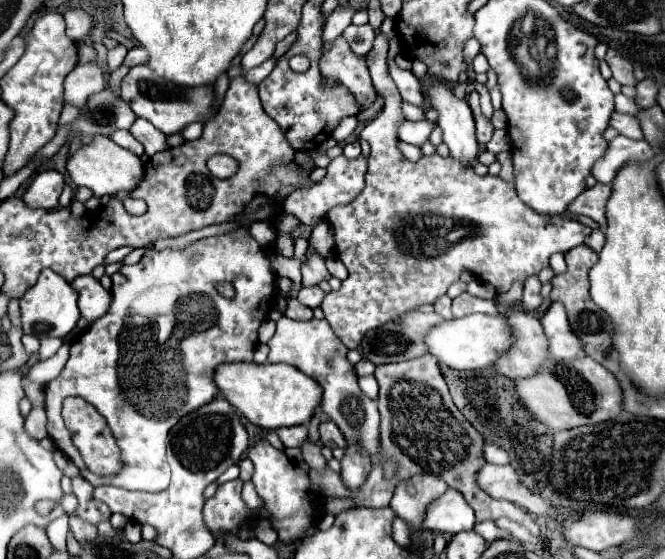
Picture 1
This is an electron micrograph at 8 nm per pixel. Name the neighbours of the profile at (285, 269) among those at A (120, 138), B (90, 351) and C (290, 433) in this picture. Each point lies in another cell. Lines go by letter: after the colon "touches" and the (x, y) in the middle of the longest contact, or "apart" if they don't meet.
A: apart
B: touches (271, 266)
C: apart

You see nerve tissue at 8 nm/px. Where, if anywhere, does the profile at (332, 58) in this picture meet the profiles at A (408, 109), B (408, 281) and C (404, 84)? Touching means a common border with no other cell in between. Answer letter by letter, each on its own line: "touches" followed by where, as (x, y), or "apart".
A: apart
B: touches (371, 78)
C: apart

